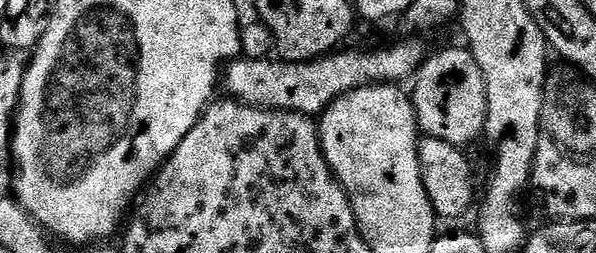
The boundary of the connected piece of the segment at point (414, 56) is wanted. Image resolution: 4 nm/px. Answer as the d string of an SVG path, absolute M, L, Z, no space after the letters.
M402 40L399 44L390 44L387 48L374 48L371 52L342 52L319 56L316 60L306 60L297 64L291 60L281 58L267 58L264 60L248 60L235 58L225 65L224 88L231 97L253 108L269 108L272 112L301 112L303 116L317 117L330 107L331 102L343 96L345 92L351 92L357 88L363 88L366 84L384 84L387 82L409 81L422 66L426 59L427 49L422 49L418 40Z

